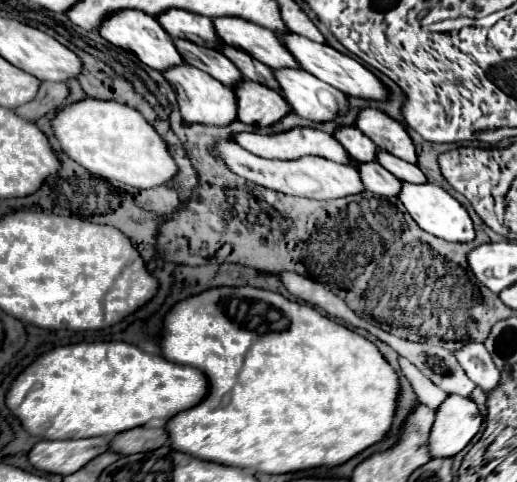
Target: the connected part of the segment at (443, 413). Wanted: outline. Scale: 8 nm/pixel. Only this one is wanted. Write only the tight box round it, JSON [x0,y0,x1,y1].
[429,394,481,458]

